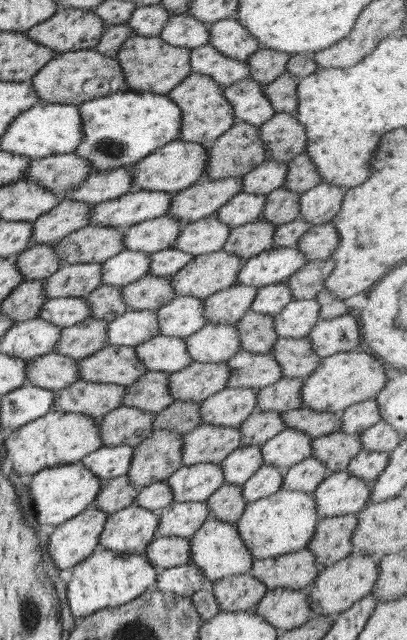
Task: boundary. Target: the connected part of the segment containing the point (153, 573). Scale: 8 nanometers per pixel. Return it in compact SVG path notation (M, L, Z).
M102 550L91 553L87 559L72 567L72 577L67 582L66 600L73 616L79 620L106 607L118 607L153 588L159 574L144 554L115 553Z

